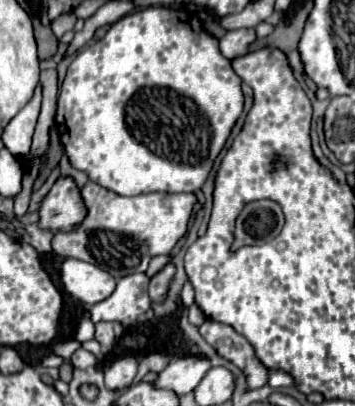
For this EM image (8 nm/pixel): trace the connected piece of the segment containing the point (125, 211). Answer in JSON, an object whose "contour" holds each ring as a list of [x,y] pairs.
{"contour":[[[91,180],[81,188],[81,198],[87,206],[85,220],[71,232],[57,232],[51,240],[53,252],[61,258],[77,258],[99,266],[115,280],[127,274],[145,272],[153,256],[169,254],[177,240],[185,236],[193,204],[197,202],[195,194],[167,192],[125,198],[101,188]]]}

